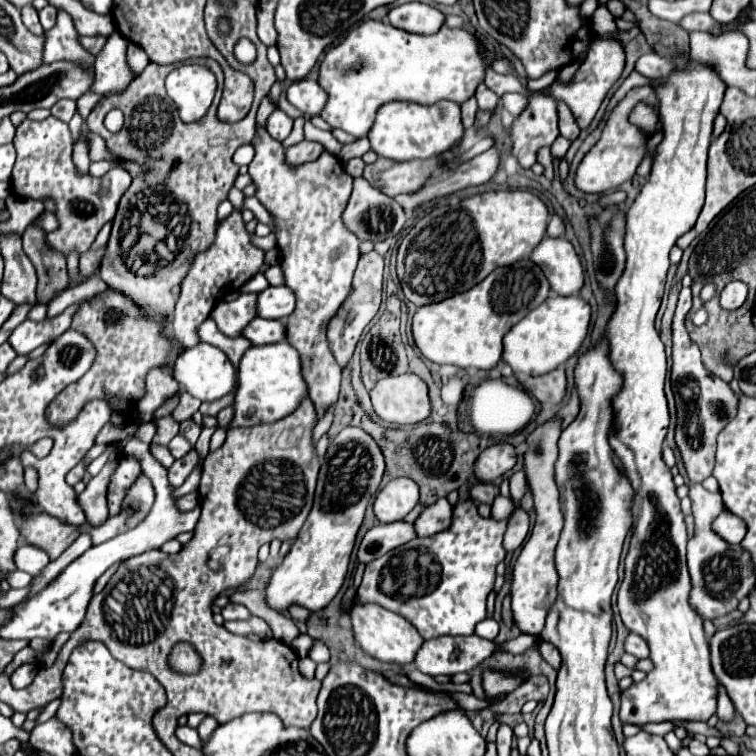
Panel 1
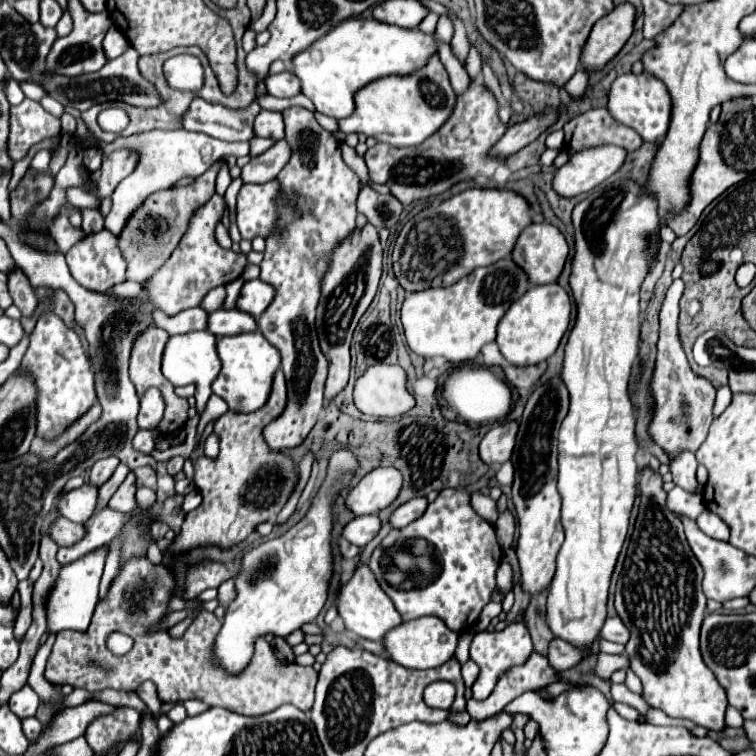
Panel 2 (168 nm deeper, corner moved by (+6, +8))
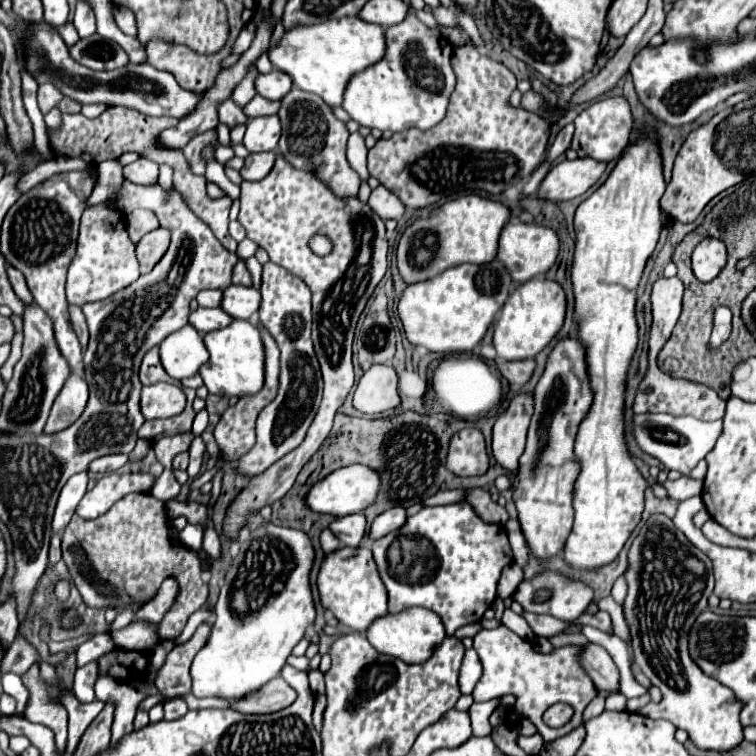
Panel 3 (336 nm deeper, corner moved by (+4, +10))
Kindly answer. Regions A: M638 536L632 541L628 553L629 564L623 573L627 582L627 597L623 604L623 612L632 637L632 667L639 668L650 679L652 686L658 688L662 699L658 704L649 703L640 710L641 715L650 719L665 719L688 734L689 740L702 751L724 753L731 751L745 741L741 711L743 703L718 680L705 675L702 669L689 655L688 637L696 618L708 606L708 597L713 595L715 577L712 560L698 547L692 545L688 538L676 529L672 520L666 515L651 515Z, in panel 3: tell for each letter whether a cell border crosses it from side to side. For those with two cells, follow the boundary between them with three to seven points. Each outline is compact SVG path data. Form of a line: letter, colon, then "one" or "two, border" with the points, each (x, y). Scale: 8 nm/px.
A: one

